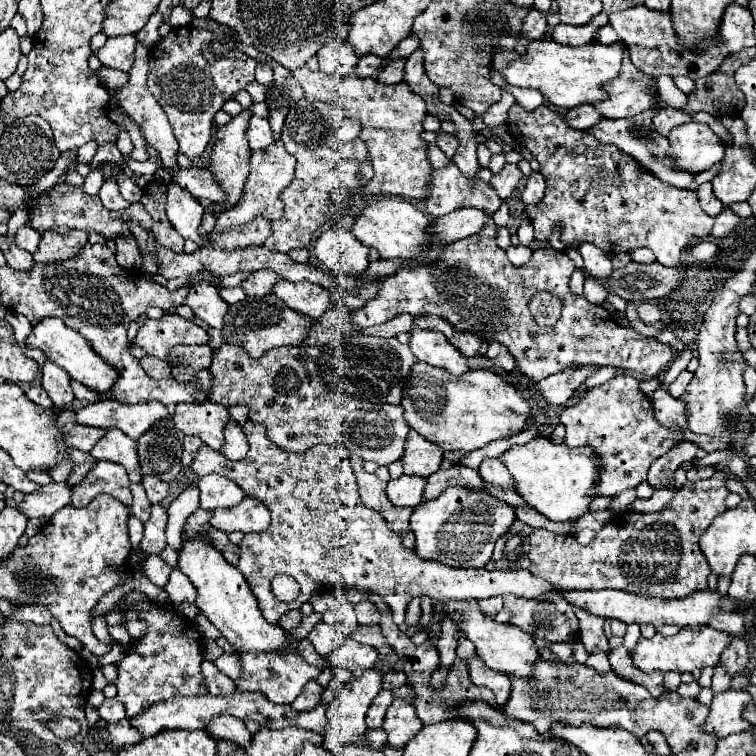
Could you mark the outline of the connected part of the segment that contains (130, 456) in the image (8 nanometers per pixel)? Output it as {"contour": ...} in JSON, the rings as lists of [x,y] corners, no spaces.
{"contour":[[[108,429],[108,433],[96,443],[96,447],[90,453],[96,459],[124,465],[130,481],[140,483],[142,471],[140,471],[140,463],[138,463],[138,445],[130,437],[122,435],[122,431]]]}

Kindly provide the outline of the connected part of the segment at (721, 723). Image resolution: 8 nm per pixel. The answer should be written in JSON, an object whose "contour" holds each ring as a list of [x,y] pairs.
{"contour":[[[728,689],[724,693],[718,693],[710,705],[710,715],[706,719],[704,731],[716,737],[748,731],[752,725],[742,717],[742,711],[750,701],[752,697],[748,691]]]}

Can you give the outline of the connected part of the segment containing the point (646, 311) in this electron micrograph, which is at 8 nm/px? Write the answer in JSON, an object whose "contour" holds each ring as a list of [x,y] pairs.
{"contour":[[[642,303],[642,305],[638,305],[638,317],[642,323],[652,325],[652,323],[660,321],[660,309],[650,305],[650,303]]]}

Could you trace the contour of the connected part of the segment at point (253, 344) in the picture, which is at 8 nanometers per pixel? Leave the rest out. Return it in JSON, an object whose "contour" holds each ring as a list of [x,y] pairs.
{"contour":[[[268,293],[258,299],[244,299],[242,303],[230,305],[228,313],[224,315],[224,341],[236,343],[248,351],[250,357],[260,357],[268,349],[284,347],[284,345],[302,345],[308,331],[312,327],[312,319],[286,307],[282,299],[278,299],[274,293]]]}

